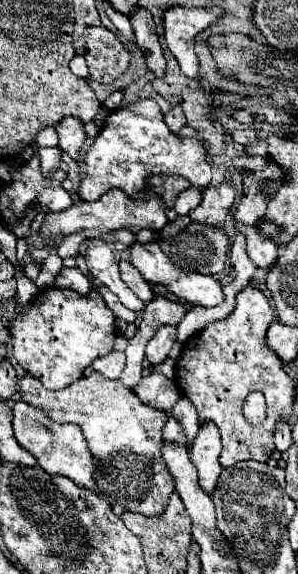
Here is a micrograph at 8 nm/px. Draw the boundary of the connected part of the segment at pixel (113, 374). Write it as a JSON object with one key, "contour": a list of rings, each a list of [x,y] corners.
{"contour":[[[114,350],[114,352],[106,354],[106,356],[96,358],[96,360],[92,362],[92,368],[94,368],[96,372],[104,374],[104,376],[110,378],[110,380],[118,380],[120,374],[122,374],[122,370],[124,370],[124,364],[126,364],[124,352],[116,352],[116,350]]]}

